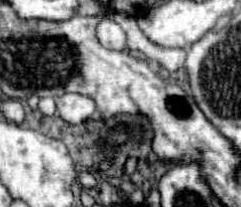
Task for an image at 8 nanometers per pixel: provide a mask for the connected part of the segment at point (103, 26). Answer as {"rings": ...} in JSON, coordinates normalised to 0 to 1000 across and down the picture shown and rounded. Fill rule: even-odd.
{"rings":[[[432,92],[407,121],[407,188],[432,227],[448,237],[481,237],[481,246],[515,246],[523,237],[523,159],[515,140],[465,101],[465,92]]]}

